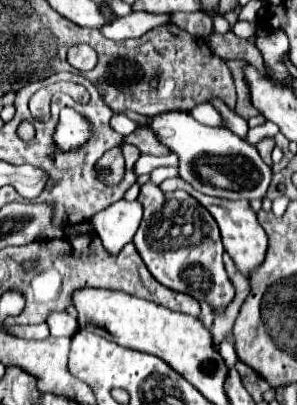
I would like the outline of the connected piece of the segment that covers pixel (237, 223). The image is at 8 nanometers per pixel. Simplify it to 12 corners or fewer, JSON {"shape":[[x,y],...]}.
{"shape":[[181,177],[159,185],[185,189],[217,221],[225,251],[241,273],[263,263],[267,235],[249,201],[195,191]]}

